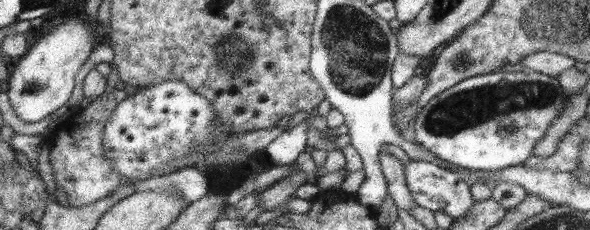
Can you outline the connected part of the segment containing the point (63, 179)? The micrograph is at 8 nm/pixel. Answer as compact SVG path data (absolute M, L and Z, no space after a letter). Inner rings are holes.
M115 89L104 93L87 107L73 112L65 124L54 125L48 134L47 141L51 146L48 159L55 177L55 186L67 194L69 206L79 207L101 201L120 186L122 176L104 156L103 134L113 109L127 98L129 95L124 90Z

